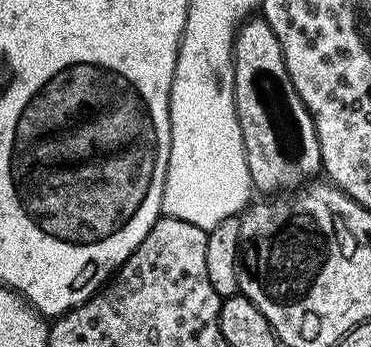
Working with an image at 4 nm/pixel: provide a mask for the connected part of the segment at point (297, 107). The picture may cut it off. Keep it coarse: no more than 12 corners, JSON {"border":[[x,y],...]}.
{"border":[[278,36],[232,45],[234,104],[257,191],[322,170]]}

